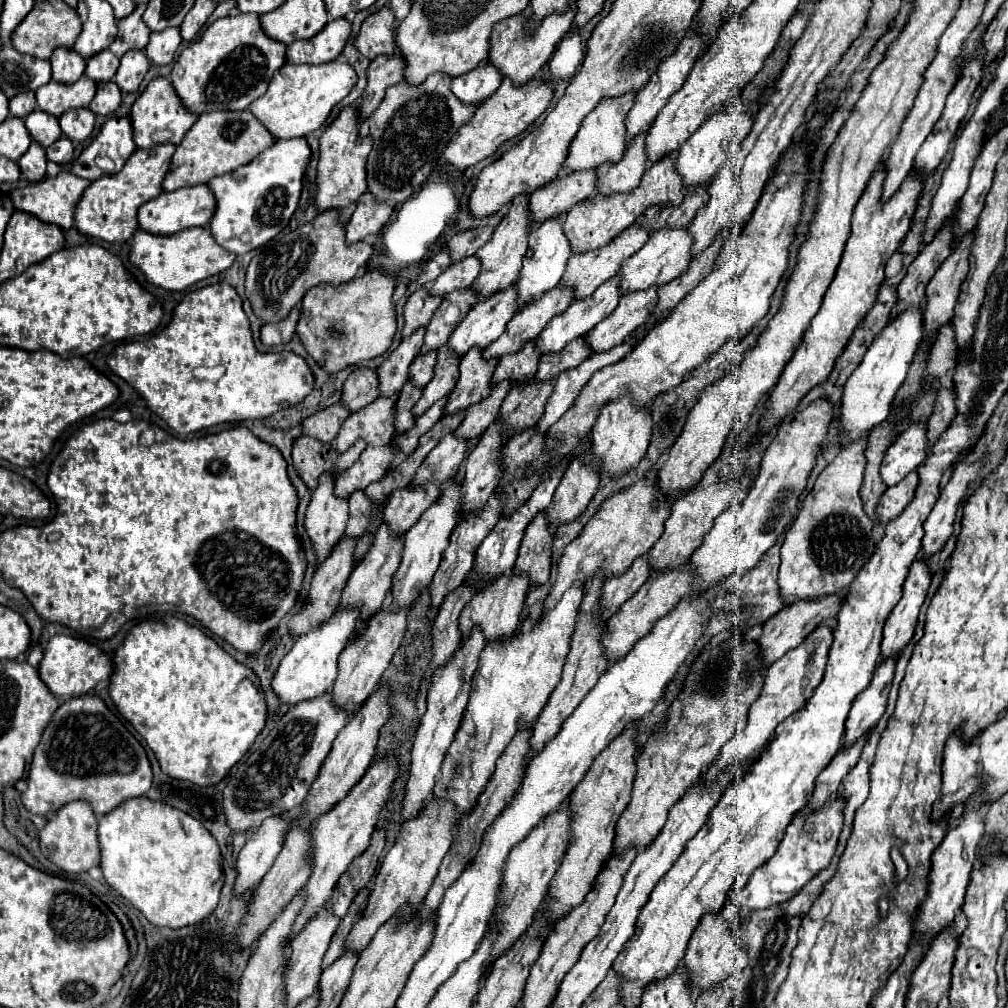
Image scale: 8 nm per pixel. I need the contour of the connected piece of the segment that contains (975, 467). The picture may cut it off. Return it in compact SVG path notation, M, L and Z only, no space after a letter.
M977 459L973 463L965 463L961 461L955 471L953 477L949 479L949 483L943 487L933 511L929 513L929 517L925 519L923 525L923 547L921 547L921 557L931 559L935 553L939 553L947 539L953 533L953 521L955 521L955 513L957 513L957 505L961 501L961 497L967 491L967 485L977 477L979 469L981 469L983 461Z

